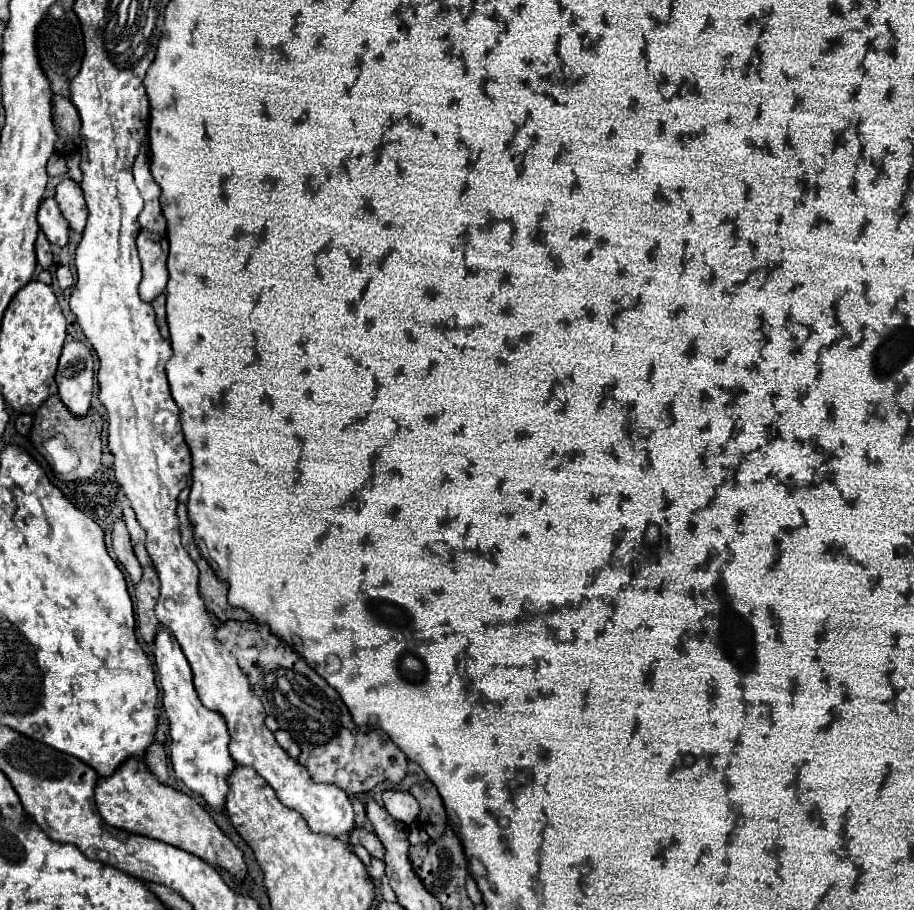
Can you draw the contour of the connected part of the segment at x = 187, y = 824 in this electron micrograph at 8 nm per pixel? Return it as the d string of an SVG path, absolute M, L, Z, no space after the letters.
M130 757L110 777L98 779L96 805L102 819L116 829L124 829L128 833L138 833L180 847L214 867L224 867L240 881L246 877L244 855L230 841L230 837L220 831L220 827L190 795L160 783L140 757Z

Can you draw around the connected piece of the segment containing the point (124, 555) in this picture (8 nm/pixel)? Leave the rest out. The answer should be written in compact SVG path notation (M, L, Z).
M116 521L114 523L114 531L112 531L112 549L118 557L118 561L124 565L124 569L128 571L130 579L134 585L138 585L140 577L142 577L142 565L138 563L136 555L134 555L134 549L130 545L130 535L128 535L128 529L124 525L124 521Z

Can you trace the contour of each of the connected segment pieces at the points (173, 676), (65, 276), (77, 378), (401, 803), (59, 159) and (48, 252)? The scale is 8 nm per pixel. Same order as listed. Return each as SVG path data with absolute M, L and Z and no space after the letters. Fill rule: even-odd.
M166 627L158 629L154 645L156 645L154 661L160 673L160 681L162 681L162 705L170 721L170 737L172 737L170 759L172 759L176 777L182 779L188 789L202 795L204 801L214 811L224 813L224 803L226 803L226 795L230 789L228 777L236 767L236 761L228 753L230 735L228 735L226 721L222 721L218 713L208 711L200 703L194 683L192 683L192 669L178 641Z
M58 267L58 271L56 271L56 279L58 279L58 285L60 285L62 289L72 287L72 283L74 283L74 277L72 277L70 267Z
M70 339L64 343L56 383L60 399L74 415L88 411L94 387L94 357L82 341Z
M384 791L382 793L382 799L384 799L384 807L386 811L402 821L404 825L414 825L416 819L418 819L418 813L420 813L420 805L418 801L410 795L410 793L402 793L402 791Z
M54 153L54 155L50 157L50 161L48 161L48 175L50 175L50 177L54 177L54 175L64 175L66 171L68 171L68 167L66 167L66 157Z
M40 233L36 239L36 259L44 269L50 269L54 263L54 255L52 255L52 245L48 243L46 235Z

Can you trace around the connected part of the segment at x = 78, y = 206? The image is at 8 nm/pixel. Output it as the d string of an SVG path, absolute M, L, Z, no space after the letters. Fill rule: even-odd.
M64 177L56 185L56 197L54 199L56 199L62 215L70 223L70 229L82 231L84 225L86 225L88 209L86 209L86 203L84 203L84 195L82 195L80 185L76 181L72 181L70 177Z

